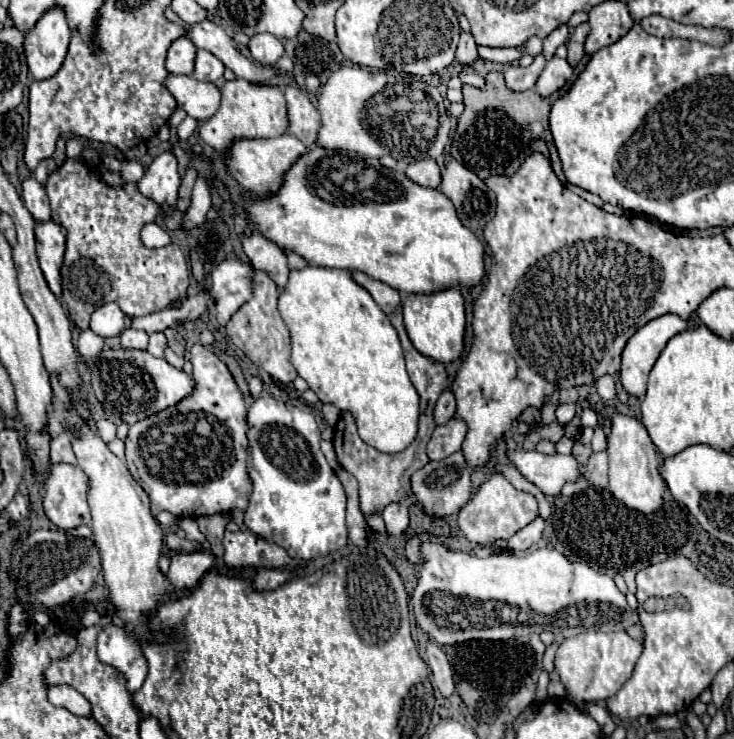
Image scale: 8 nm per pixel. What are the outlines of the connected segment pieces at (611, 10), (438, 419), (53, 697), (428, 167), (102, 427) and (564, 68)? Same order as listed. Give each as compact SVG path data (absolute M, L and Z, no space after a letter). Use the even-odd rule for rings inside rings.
M603 1L589 11L589 25L591 33L585 41L585 51L593 55L595 51L615 43L633 27L633 17L629 9L621 1Z
M445 389L439 399L437 399L437 405L435 405L435 423L437 425L443 425L447 423L451 417L455 415L455 397L449 389Z
M53 685L49 687L49 701L57 707L65 707L75 715L91 717L91 707L87 705L87 699L75 691L71 685Z
M431 157L423 159L423 161L409 163L405 175L411 181L415 181L415 183L419 183L423 187L431 187L431 189L439 187L439 181L441 181L441 171L439 171L435 159L431 159Z
M101 419L97 423L97 429L99 429L99 435L103 437L103 441L113 441L115 439L115 425L109 421L109 419Z
M551 57L535 85L535 91L541 97L549 97L555 91L559 91L567 83L567 79L571 79L571 75L573 75L573 67L565 59Z

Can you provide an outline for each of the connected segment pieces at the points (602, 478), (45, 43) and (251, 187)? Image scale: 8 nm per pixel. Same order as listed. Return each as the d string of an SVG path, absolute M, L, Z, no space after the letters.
M593 453L587 461L587 475L593 487L605 489L607 487L607 453Z
M61 5L49 7L41 19L25 33L25 59L31 75L41 81L53 77L63 65L71 31Z
M289 133L271 139L235 139L225 153L225 167L245 191L255 195L267 195L279 189L279 181L283 181L283 173L295 163L295 157L303 155L305 151L307 147Z

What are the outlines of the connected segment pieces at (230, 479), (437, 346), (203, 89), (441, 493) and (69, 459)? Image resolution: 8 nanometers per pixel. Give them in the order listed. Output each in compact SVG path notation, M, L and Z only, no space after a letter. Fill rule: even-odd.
M195 343L191 349L191 365L191 377L195 381L193 393L181 399L177 405L167 407L151 417L145 417L143 421L137 421L129 427L129 435L125 441L127 467L135 481L149 495L153 515L169 511L175 517L201 517L215 513L231 513L233 509L245 511L253 491L247 473L247 403L227 365L201 343Z
M457 287L435 291L431 295L407 295L403 301L403 317L407 333L419 353L427 353L427 357L443 363L451 363L461 355L465 335L465 307Z
M167 75L165 87L177 99L177 105L197 121L207 121L219 109L219 89L213 83L197 81L191 75Z
M461 451L441 459L441 461L429 461L423 469L419 469L413 475L413 495L423 505L427 515L433 517L449 517L457 515L459 509L471 499L473 487L471 487L471 469L463 457Z
M63 431L55 439L51 439L51 451L49 451L49 461L51 463L71 463L75 465L75 453L71 449L71 433Z

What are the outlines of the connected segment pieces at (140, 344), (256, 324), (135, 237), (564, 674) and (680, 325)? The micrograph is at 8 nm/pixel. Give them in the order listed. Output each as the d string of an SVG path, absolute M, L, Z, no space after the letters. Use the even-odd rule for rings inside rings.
M125 329L121 333L121 347L123 349L145 349L147 341L149 341L149 335L145 331Z
M253 269L253 297L231 317L225 325L225 333L257 367L265 369L275 381L289 385L297 377L297 371L289 359L291 339L289 329L277 311L277 295L279 291L275 281L265 271Z
M79 139L67 141L67 161L55 169L47 181L45 191L51 203L51 217L67 229L67 251L61 267L63 301L69 309L71 321L79 329L89 327L91 313L103 303L117 301L125 315L141 317L183 299L189 287L187 259L177 245L161 249L147 249L139 237L145 223L155 221L159 205L143 197L137 189L143 167L137 161L119 161L111 155L105 165L119 171L127 187L109 187L83 159L83 143Z
M625 631L611 633L581 633L565 639L555 653L555 673L561 683L567 687L567 697L571 703L591 703L605 701L613 697L623 681L627 681L633 673L633 667L643 651L643 643L631 639Z
M661 315L653 321L649 321L647 325L643 325L641 329L635 331L635 335L627 341L625 349L623 349L623 359L621 359L621 371L619 371L619 377L621 377L621 385L625 387L625 391L629 395L635 395L635 397L643 397L645 395L645 387L647 387L647 375L651 371L651 367L655 365L659 353L663 351L665 343L675 335L675 333L681 333L683 329L687 329L691 323L681 319L681 317L675 317L675 315Z

